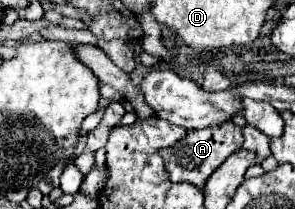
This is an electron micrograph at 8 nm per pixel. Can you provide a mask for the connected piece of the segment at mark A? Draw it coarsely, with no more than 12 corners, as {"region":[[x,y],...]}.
{"region":[[232,121],[190,129],[162,151],[172,183],[202,187],[234,151]]}

